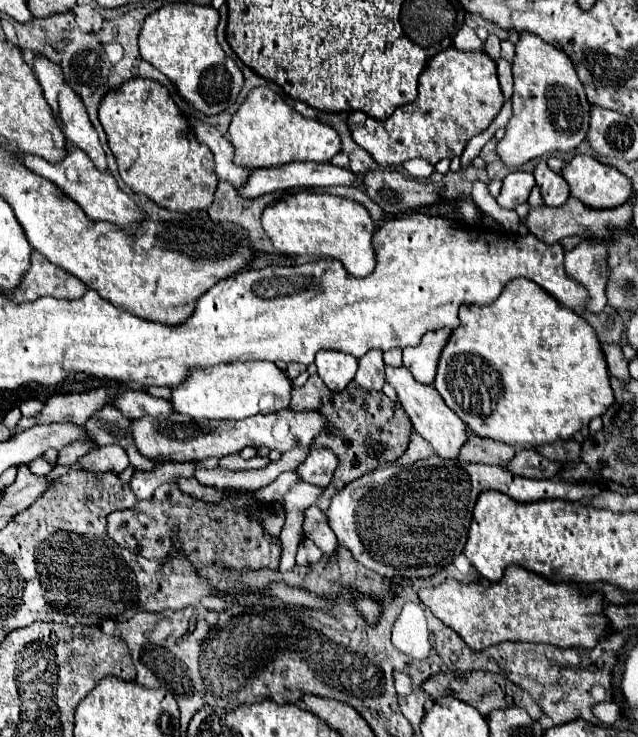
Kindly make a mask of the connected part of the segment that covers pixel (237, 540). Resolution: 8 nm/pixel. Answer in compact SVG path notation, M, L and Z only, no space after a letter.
M160 485L152 499L138 501L130 509L116 511L108 517L108 535L124 549L140 553L146 559L166 559L172 553L172 535L180 539L182 551L196 571L210 565L222 569L278 569L282 545L278 537L270 537L262 523L250 517L262 503L250 495L224 497L218 503L208 503L182 493L178 487Z

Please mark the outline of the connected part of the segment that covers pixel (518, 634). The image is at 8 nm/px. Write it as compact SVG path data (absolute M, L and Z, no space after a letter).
M510 565L504 571L504 577L488 587L480 583L460 583L450 577L436 587L420 589L418 597L434 617L456 631L474 651L482 651L504 641L592 649L596 641L608 633L602 613L602 595L582 595L574 583L550 583L518 565Z

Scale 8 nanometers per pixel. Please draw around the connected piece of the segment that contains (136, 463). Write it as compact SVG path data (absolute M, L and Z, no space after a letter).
M104 405L100 411L96 411L96 413L84 423L84 431L86 431L98 445L112 445L112 443L120 445L120 447L128 453L132 467L142 469L142 471L150 471L150 469L156 467L156 465L152 465L152 461L144 461L144 457L140 457L140 451L136 449L136 445L134 445L134 441L132 441L132 433L128 433L128 425L130 425L130 421L128 421L116 407Z

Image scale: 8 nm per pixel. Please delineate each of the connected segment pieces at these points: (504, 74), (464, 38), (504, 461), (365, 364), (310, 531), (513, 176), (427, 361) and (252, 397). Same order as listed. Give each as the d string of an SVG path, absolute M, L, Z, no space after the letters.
M506 59L498 61L498 79L502 85L504 101L508 101L512 97L512 71L510 71L510 63Z
M468 19L454 35L454 47L462 49L462 51L482 51L484 49L484 43L474 33L474 23L470 23Z
M470 433L468 445L464 445L460 459L470 461L470 463L484 463L484 465L498 465L504 467L514 459L516 449L512 445L504 445L500 441L476 437Z
M372 349L358 359L358 371L354 381L364 389L382 389L384 385L384 361L382 351Z
M316 505L304 511L304 537L312 539L322 549L322 553L328 555L334 553L338 547L338 539L328 525L328 517Z
M526 171L508 173L502 181L502 191L498 195L498 205L504 209L516 209L516 205L526 203L530 189L534 187L534 175Z
M436 329L426 331L418 345L404 349L404 367L414 375L418 383L432 385L436 375L436 365L440 359L440 349L444 347L444 341L448 339L448 329Z
M248 361L248 363L222 363L214 367L190 369L188 381L170 387L172 411L188 415L192 419L246 419L252 415L268 415L288 407L290 401L290 379L270 361Z

